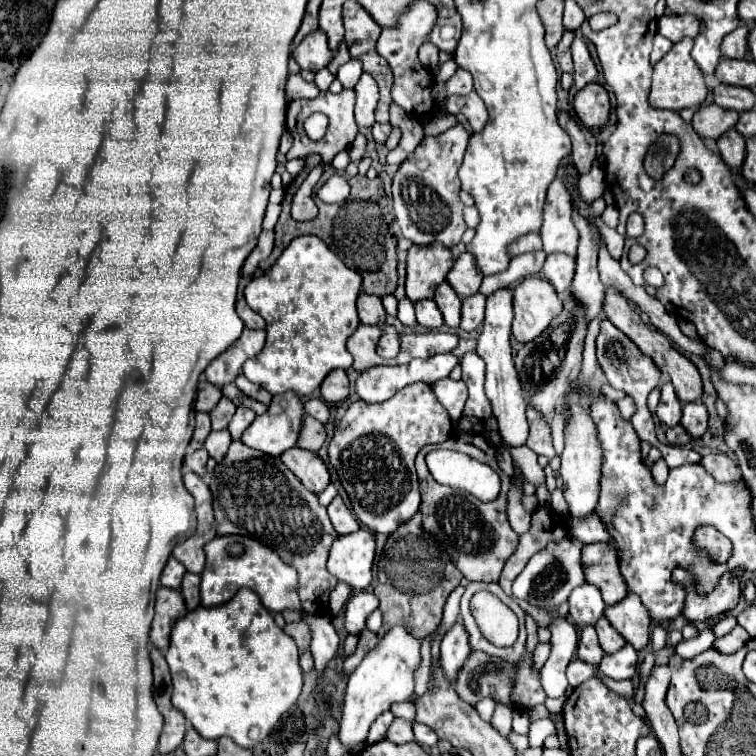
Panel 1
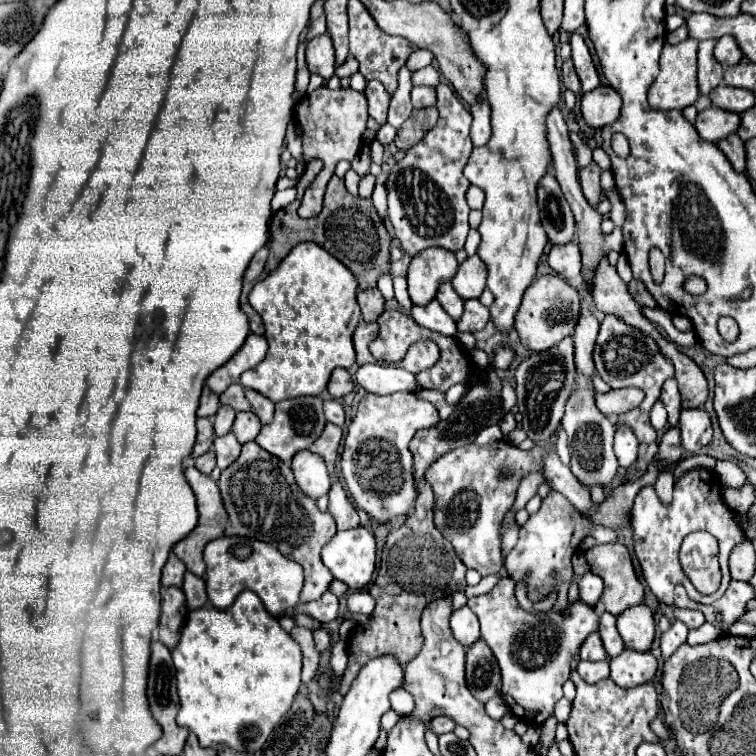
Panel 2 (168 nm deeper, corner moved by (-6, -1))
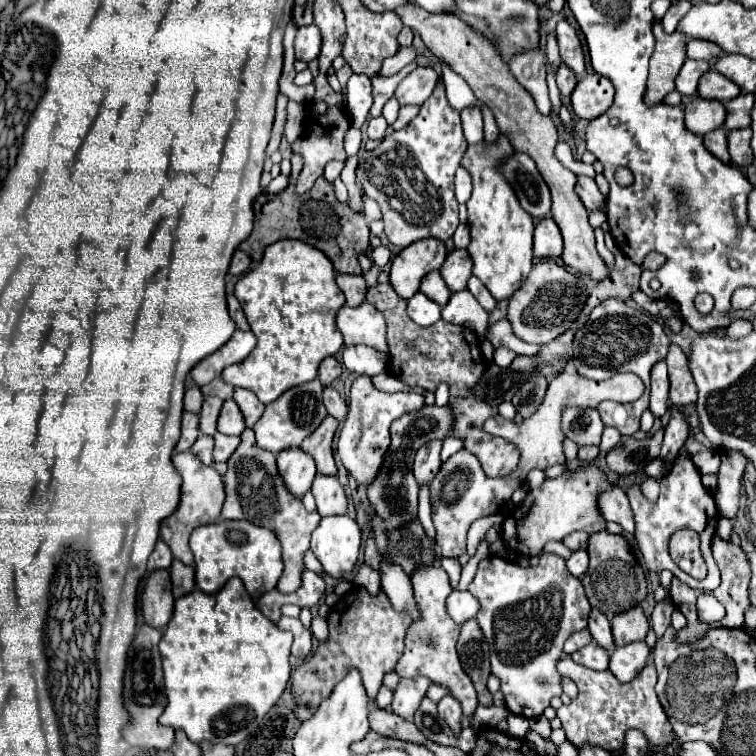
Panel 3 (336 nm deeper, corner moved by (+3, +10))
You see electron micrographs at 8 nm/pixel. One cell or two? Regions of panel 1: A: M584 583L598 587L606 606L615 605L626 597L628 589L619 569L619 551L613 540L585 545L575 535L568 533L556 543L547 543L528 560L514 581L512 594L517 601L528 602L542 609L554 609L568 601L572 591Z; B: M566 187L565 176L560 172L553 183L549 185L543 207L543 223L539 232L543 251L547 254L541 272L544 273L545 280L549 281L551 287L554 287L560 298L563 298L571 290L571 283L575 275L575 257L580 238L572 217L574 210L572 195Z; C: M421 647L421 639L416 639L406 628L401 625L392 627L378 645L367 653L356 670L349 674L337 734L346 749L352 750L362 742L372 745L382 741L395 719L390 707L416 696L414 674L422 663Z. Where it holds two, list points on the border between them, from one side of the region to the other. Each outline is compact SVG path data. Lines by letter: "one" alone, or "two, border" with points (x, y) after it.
A: two, border (585, 545), (581, 551), (581, 560), (583, 575), (587, 582)
B: two, border (547, 254), (561, 252), (569, 254), (574, 258)
C: two, border (389, 710), (382, 712), (371, 723), (363, 742)

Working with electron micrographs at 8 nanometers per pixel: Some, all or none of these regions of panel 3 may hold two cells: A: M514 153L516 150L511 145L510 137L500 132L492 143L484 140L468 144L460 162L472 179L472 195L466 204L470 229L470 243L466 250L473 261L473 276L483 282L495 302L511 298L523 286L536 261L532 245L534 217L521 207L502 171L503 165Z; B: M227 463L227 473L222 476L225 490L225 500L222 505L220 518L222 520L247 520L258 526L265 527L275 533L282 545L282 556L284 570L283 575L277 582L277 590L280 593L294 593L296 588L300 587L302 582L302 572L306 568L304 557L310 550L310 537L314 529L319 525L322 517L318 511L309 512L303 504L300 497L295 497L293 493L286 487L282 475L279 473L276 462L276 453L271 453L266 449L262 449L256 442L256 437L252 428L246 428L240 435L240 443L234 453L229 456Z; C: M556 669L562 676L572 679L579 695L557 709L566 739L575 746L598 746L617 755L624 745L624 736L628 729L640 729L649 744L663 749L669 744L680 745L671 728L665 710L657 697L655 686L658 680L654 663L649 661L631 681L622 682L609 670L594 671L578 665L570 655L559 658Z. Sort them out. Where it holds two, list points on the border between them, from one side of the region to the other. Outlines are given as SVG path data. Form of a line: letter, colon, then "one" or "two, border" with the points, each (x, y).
A: one
B: one
C: one

